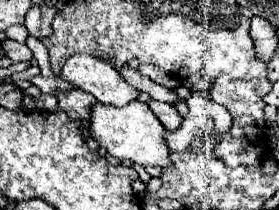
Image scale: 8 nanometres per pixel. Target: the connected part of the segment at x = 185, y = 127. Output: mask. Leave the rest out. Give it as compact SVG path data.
M191 90L189 98L189 114L185 116L183 124L165 134L165 142L173 152L185 152L189 142L203 134L217 134L227 132L231 128L231 114L225 106L211 100L205 92Z

